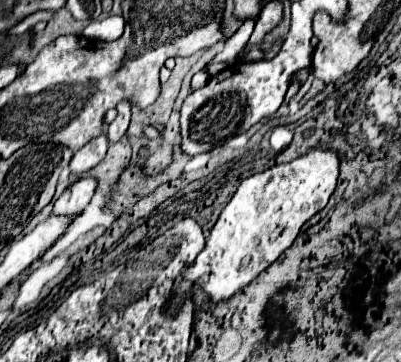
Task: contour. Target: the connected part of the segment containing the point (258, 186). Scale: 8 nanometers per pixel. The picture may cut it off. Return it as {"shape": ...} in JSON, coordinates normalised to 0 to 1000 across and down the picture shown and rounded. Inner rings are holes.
{"shape":[[[788,403],[728,448],[678,459],[648,481],[633,481],[603,497],[589,536],[579,541],[569,569],[554,580],[539,624],[529,630],[509,691],[484,718],[484,729],[459,746],[459,773],[479,785],[494,779],[529,829],[559,829],[559,823],[574,823],[584,807],[603,801],[658,740],[668,740],[713,685],[723,685],[748,630],[758,624],[758,613],[768,613],[788,586],[798,586],[813,569],[818,547],[828,541],[838,519],[843,475],[848,475],[848,425],[838,414]]]}

